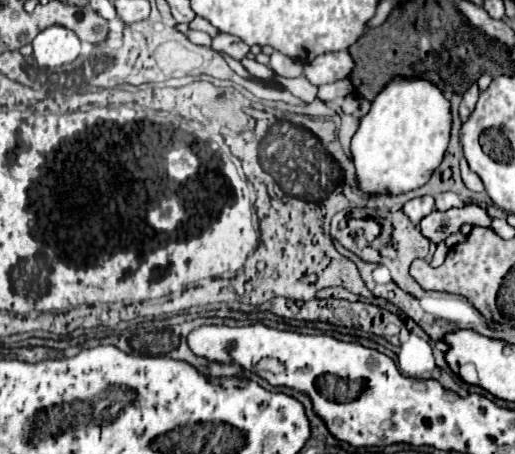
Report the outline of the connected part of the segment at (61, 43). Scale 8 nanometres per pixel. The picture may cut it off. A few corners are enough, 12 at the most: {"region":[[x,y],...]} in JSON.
{"region":[[63,26],[33,40],[39,66],[55,68],[81,54],[81,40]]}

